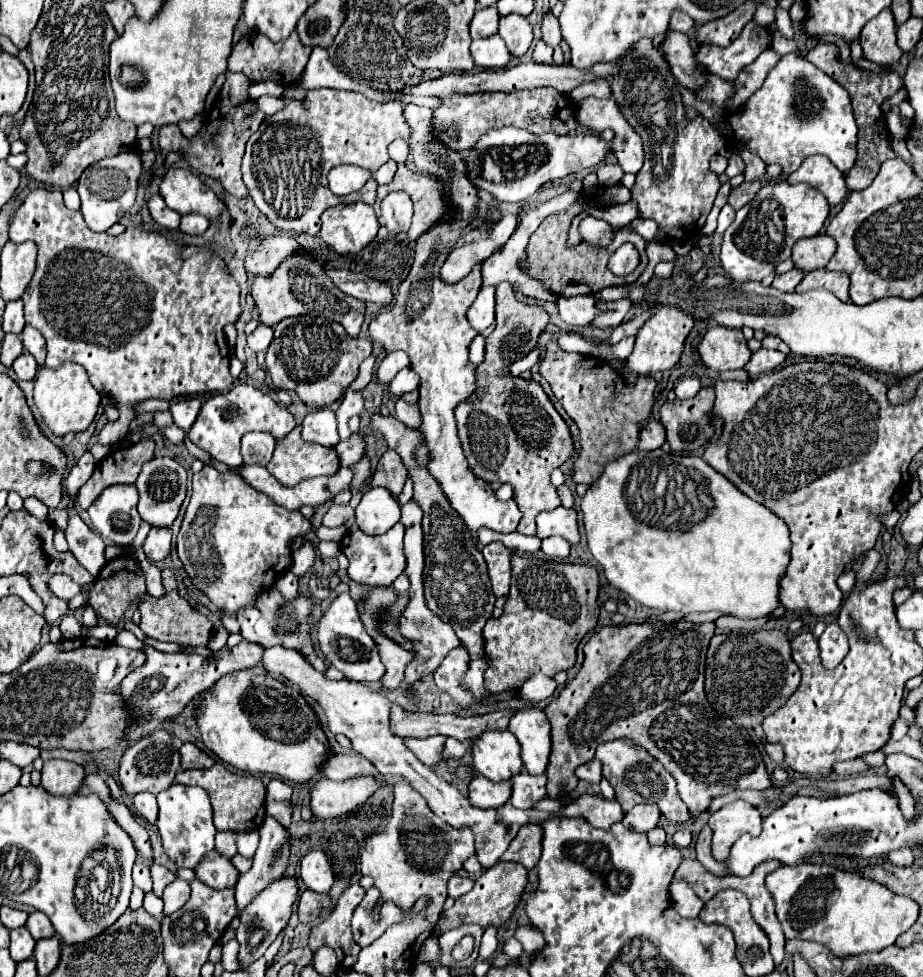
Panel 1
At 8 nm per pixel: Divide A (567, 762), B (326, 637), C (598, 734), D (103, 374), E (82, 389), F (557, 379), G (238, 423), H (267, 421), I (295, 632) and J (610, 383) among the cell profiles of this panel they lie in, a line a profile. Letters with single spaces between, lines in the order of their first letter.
A C
B
D
E
F J
G H
I

